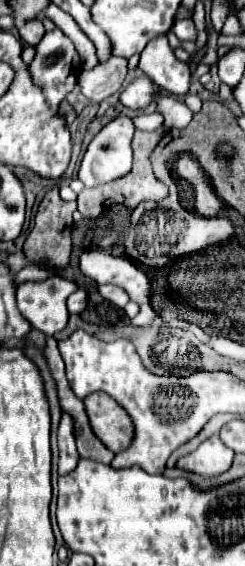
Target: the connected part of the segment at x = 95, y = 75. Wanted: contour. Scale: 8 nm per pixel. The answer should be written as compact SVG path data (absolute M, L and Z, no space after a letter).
M111 57L109 61L95 65L91 71L81 71L79 85L81 85L83 95L89 101L101 103L103 99L117 93L122 87L125 75L127 75L127 64L126 59Z

